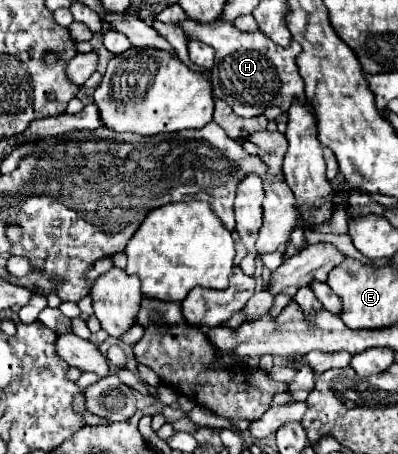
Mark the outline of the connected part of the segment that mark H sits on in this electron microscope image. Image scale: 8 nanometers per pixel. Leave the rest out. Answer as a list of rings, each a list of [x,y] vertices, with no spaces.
[[[186,19],[178,23],[184,31],[186,39],[198,39],[206,45],[216,49],[216,61],[210,73],[216,97],[224,99],[236,115],[240,117],[254,117],[262,115],[268,107],[280,107],[288,111],[294,97],[304,97],[304,81],[296,67],[296,57],[300,55],[300,45],[292,41],[288,47],[280,47],[270,41],[264,33],[244,33],[236,29],[228,21],[214,21],[214,23],[198,23]]]

